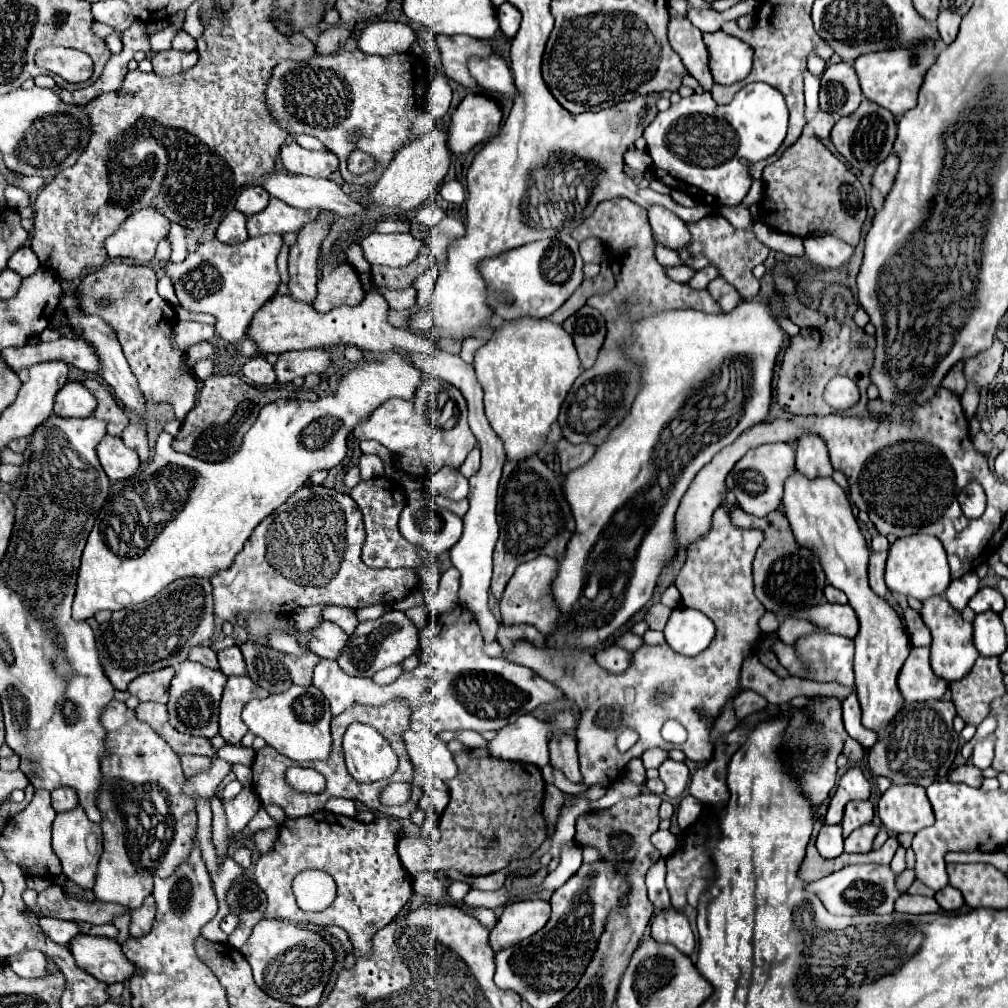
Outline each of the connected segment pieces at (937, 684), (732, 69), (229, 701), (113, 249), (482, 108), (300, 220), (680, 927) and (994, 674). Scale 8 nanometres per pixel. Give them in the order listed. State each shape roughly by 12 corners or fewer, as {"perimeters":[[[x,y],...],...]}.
{"perimeters":[[[912,648],[898,676],[906,702],[942,698],[930,648]],[[718,30],[704,34],[716,84],[748,76],[754,52]],[[230,676],[220,702],[220,736],[240,744],[240,712],[269,692],[248,676]],[[148,206],[106,238],[110,258],[148,264],[170,220]],[[468,94],[452,112],[448,148],[468,154],[500,130],[500,106]],[[270,198],[248,216],[248,234],[298,232],[320,210]],[[662,910],[650,928],[656,942],[670,942],[684,954],[694,934],[684,912]],[[980,656],[970,674],[950,684],[966,724],[988,716],[1006,694],[996,656]]]}

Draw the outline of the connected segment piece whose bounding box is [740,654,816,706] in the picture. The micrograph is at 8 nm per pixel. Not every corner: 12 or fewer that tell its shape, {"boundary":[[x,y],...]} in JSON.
{"boundary":[[754,654],[742,662],[742,690],[772,706],[814,696],[816,682],[778,678]]}

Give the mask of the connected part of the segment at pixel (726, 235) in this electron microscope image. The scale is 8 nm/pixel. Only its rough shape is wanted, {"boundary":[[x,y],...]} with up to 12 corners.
{"boundary":[[706,216],[686,224],[688,246],[676,250],[686,266],[718,268],[744,300],[760,280],[752,268],[770,248],[754,230]]}

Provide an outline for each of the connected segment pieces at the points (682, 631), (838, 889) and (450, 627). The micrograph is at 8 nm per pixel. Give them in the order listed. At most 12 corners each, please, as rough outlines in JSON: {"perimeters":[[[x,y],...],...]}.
{"perimeters":[[[674,608],[664,636],[676,652],[696,656],[714,640],[698,610]],[[846,866],[808,884],[832,914],[892,914],[896,874]],[[464,606],[422,630],[392,684],[322,658],[312,684],[334,716],[400,696],[412,730],[500,730],[564,698],[486,656]]]}

